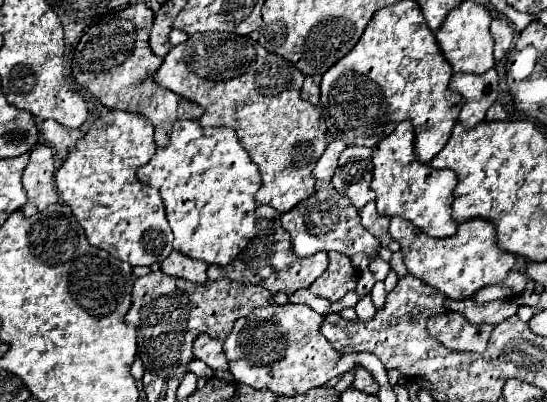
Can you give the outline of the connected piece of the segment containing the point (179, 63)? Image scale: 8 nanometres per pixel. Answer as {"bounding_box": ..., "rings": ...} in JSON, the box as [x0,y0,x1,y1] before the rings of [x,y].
{"bounding_box":[153,32,327,212],"rings":[[[229,32],[191,34],[187,42],[171,48],[161,68],[153,76],[159,86],[165,86],[167,90],[203,106],[205,112],[199,118],[199,124],[203,128],[229,126],[237,132],[239,142],[261,172],[263,184],[257,192],[257,204],[273,206],[279,212],[289,212],[315,192],[315,178],[311,172],[315,168],[315,162],[327,148],[319,108],[301,98],[303,78],[305,76],[289,60],[267,52],[259,42],[251,40],[249,36],[235,36]]]}

